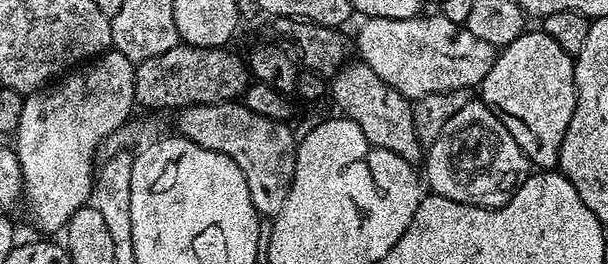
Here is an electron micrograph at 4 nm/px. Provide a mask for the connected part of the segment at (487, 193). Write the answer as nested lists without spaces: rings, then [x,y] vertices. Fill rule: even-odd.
[[[471,100],[463,104],[463,108],[459,108],[459,112],[455,112],[455,116],[447,120],[447,124],[443,124],[443,132],[439,132],[435,144],[427,148],[423,158],[424,166],[423,178],[432,193],[443,196],[447,200],[490,208],[508,202],[509,197],[521,187],[521,183],[531,173],[529,157],[519,148],[519,144],[515,144],[515,136],[511,136],[511,132],[503,128],[501,121],[480,100]]]

